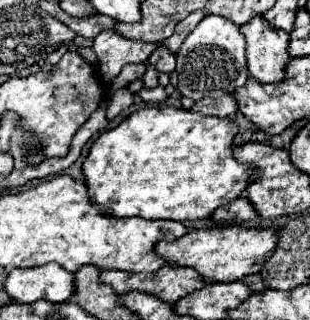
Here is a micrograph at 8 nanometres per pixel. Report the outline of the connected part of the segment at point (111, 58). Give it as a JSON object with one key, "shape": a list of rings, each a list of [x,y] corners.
{"shape":[[[107,29],[101,31],[95,39],[91,49],[95,51],[99,63],[107,67],[107,81],[117,77],[117,73],[129,65],[129,63],[143,63],[155,49],[155,43],[145,43],[145,41],[131,41],[115,31]]]}

